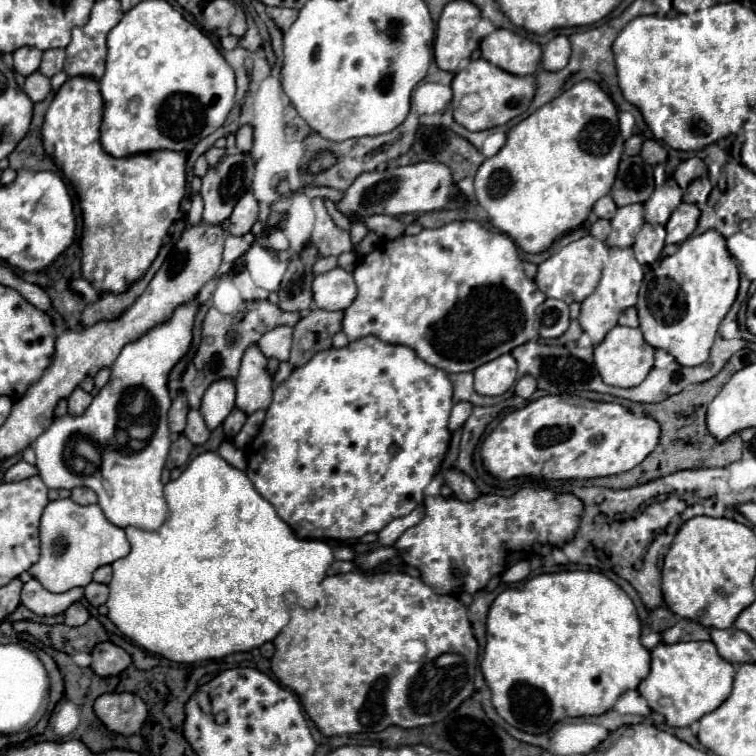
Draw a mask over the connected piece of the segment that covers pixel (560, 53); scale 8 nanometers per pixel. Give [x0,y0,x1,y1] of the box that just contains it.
[543,36,571,70]

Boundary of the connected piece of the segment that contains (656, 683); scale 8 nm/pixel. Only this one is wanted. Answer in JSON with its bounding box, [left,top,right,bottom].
[637,642,733,726]

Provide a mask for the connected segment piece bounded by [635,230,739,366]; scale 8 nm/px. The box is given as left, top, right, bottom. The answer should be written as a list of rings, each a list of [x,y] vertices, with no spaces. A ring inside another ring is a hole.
[[[707,230],[699,236],[691,236],[679,246],[679,250],[673,256],[663,258],[654,267],[654,274],[657,277],[671,278],[683,288],[685,292],[683,314],[685,316],[681,318],[679,308],[675,306],[675,310],[673,308],[669,310],[669,322],[663,322],[655,314],[651,314],[651,308],[645,300],[645,295],[640,293],[635,307],[639,322],[641,322],[639,328],[645,340],[653,348],[663,348],[669,354],[673,354],[681,366],[703,364],[709,358],[709,348],[715,340],[719,322],[725,318],[731,304],[735,302],[737,288],[739,288],[739,270],[725,246],[725,238],[717,230]],[[671,320],[677,320],[677,322],[671,324]]]

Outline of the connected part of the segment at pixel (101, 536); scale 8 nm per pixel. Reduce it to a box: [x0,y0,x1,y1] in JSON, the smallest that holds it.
[27,498,131,592]

